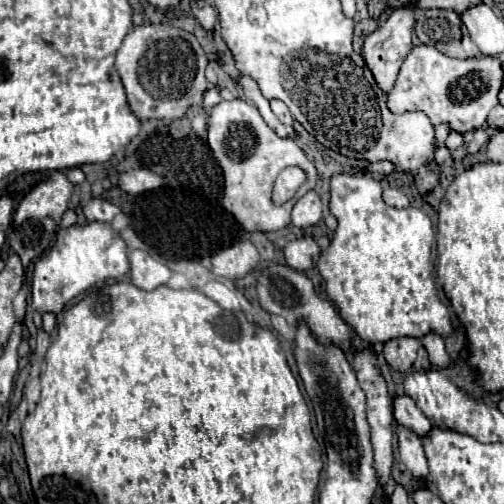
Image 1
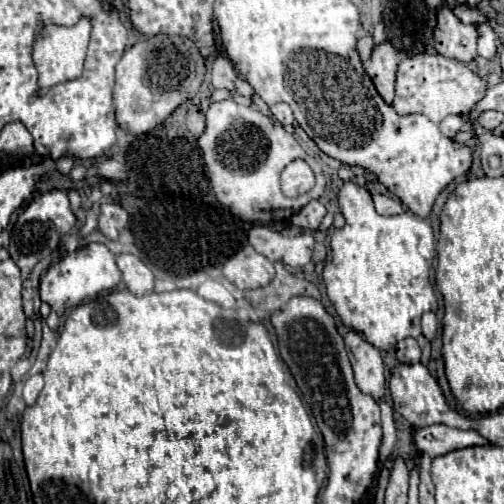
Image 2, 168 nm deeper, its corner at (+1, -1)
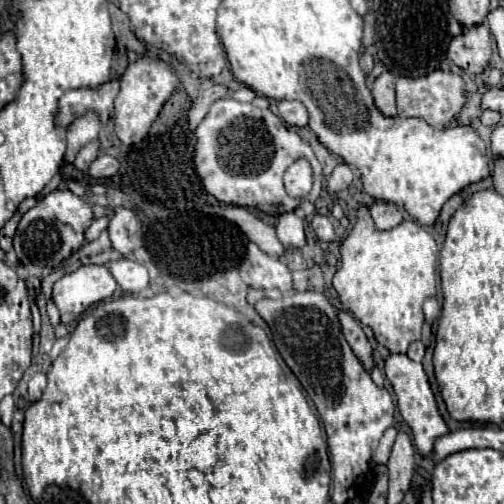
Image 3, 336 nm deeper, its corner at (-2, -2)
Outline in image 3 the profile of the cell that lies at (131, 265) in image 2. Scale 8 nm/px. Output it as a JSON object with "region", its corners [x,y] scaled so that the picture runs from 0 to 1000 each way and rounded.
{"region":[[[244,512],[232,520],[212,520],[212,532],[248,583],[276,583],[296,567],[292,532],[268,516]]]}

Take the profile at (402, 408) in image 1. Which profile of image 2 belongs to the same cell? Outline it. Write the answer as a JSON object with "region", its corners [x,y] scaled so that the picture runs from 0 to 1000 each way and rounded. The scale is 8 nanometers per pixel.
{"region":[[[861,843],[861,847],[821,851],[817,879],[829,895],[849,899],[853,907],[869,907],[881,903],[885,895],[937,887],[937,883],[964,883],[968,875],[944,855],[917,855],[889,843]]]}

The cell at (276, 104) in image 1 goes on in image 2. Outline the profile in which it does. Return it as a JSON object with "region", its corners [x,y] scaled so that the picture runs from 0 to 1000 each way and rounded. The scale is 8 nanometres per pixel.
{"region":[[[548,204],[536,212],[540,228],[567,252],[567,256],[579,256],[583,252],[583,228],[579,228],[579,216],[567,208],[567,204]]]}

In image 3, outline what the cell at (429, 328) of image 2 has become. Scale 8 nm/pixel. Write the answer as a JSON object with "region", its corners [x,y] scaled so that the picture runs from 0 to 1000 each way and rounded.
{"region":[[[851,591],[851,595],[843,595],[843,603],[839,603],[839,619],[843,619],[843,635],[847,635],[847,639],[859,639],[859,635],[871,627],[875,607],[867,603],[863,591]]]}

